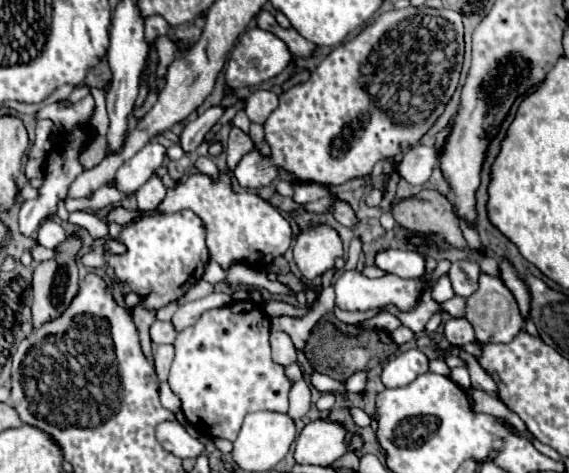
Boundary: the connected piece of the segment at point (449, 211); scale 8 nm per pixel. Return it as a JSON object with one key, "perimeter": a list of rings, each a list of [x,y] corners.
{"perimeter":[[[421,190],[417,198],[403,200],[393,206],[393,214],[403,228],[415,230],[433,242],[443,242],[457,250],[467,248],[453,204],[435,190]]]}

